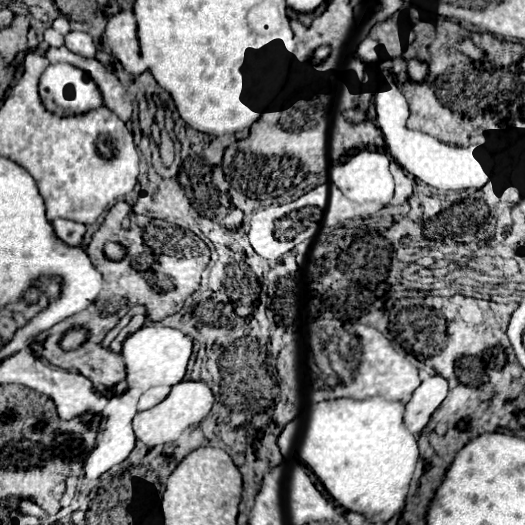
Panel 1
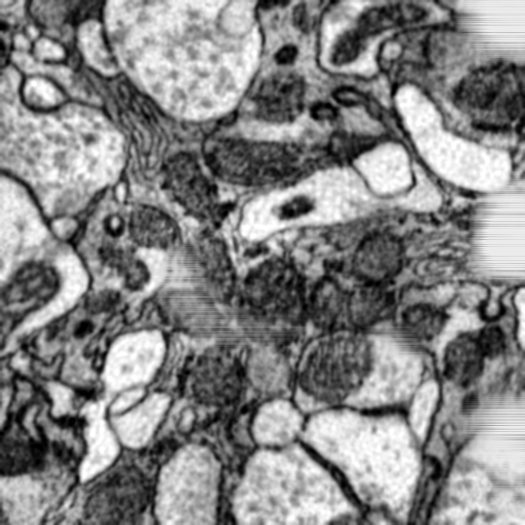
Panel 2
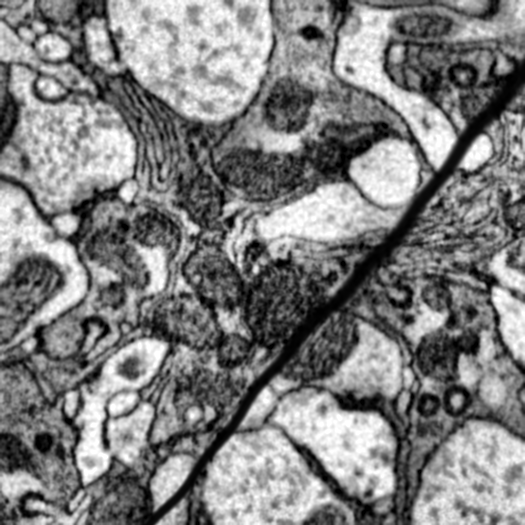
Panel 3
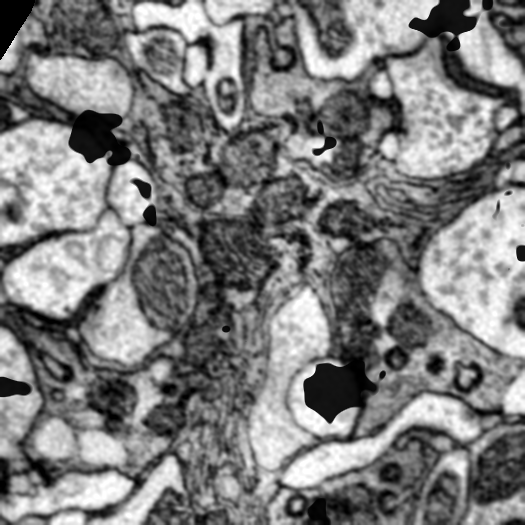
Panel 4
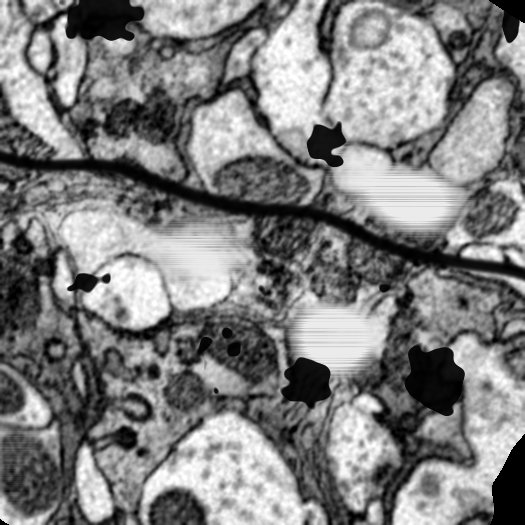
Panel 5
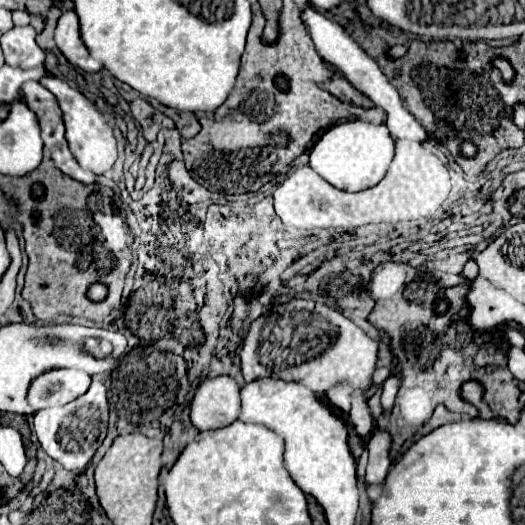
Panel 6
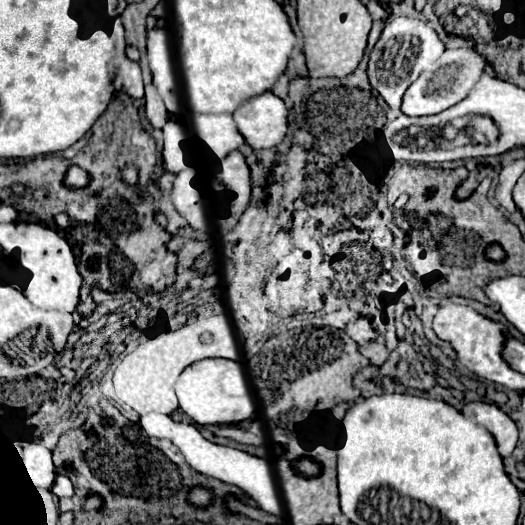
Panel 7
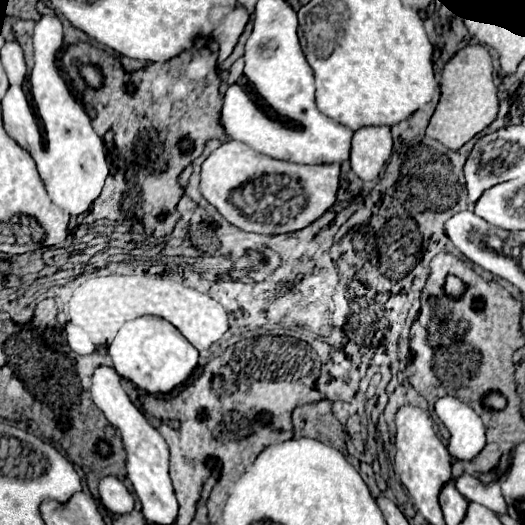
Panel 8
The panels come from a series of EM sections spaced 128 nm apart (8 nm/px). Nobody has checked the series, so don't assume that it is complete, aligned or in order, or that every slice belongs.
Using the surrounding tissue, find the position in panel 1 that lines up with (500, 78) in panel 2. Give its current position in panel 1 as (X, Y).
(474, 70)

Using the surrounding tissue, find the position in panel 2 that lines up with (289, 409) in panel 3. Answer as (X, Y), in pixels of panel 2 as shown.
(303, 424)

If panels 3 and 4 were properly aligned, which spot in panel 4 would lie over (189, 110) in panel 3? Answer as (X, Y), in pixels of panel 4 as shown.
(438, 242)

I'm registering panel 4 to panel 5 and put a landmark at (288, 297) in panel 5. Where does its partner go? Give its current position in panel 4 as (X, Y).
(306, 233)

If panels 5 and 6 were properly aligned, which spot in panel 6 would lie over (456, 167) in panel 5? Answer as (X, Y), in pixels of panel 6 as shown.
(143, 453)

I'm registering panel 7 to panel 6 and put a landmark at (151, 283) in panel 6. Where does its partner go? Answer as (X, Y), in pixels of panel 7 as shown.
(357, 214)

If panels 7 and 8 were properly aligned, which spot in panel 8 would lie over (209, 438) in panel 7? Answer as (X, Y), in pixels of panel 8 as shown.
(114, 381)

